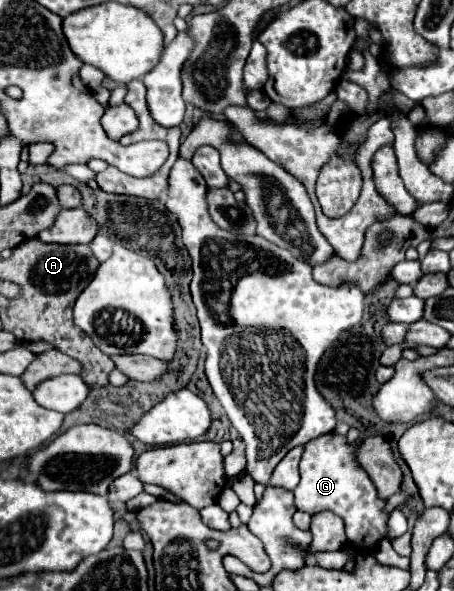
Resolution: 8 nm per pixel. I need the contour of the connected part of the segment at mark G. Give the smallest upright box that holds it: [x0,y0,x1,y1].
[294,432,390,552]

